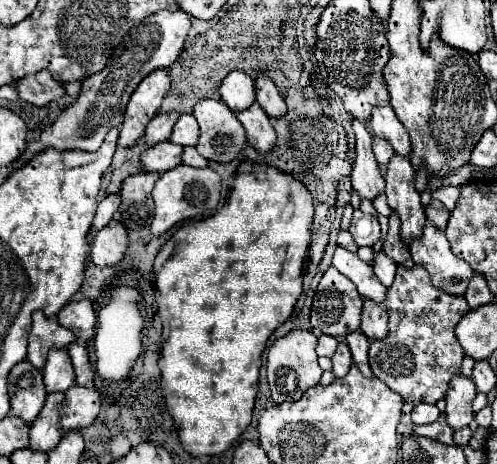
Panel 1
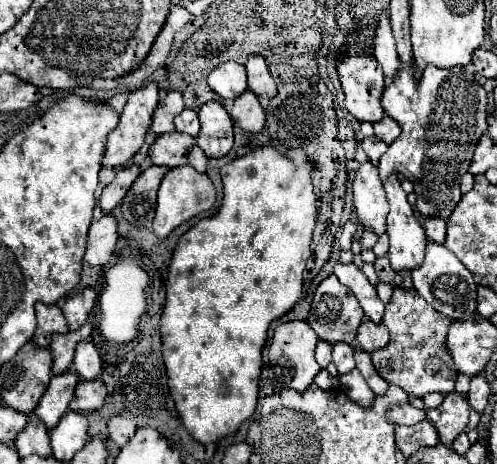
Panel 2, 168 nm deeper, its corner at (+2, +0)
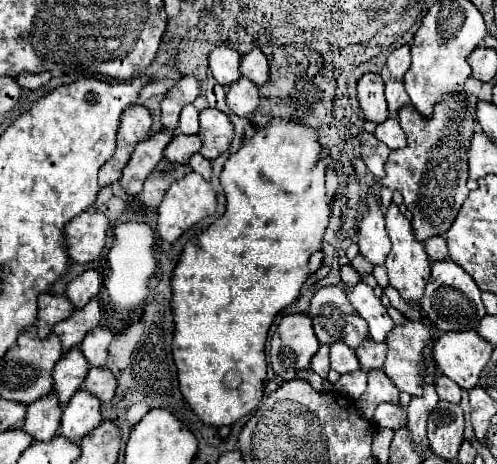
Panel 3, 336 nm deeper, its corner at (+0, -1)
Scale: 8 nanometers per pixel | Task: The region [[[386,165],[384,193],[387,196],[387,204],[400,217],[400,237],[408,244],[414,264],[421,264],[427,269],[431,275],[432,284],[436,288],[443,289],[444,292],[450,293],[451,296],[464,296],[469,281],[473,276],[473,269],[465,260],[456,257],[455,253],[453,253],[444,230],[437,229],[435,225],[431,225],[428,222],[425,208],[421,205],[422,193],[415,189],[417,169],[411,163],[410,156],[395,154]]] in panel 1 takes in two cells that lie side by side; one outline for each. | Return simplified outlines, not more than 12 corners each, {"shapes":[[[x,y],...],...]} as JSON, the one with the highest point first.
{"shapes":[[[410,156],[386,163],[387,204],[400,217],[400,237],[411,244],[428,219],[415,189]],[[428,222],[408,247],[432,284],[464,296],[474,272]]]}

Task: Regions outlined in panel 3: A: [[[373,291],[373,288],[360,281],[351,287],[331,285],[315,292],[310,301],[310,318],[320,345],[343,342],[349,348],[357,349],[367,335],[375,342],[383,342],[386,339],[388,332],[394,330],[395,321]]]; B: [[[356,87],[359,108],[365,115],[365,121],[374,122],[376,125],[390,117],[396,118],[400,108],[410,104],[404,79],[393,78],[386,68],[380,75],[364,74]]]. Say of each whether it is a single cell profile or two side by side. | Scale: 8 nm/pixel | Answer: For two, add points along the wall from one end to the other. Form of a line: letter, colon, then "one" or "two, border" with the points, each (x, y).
A: two, border (343, 286), (344, 294), (350, 305), (367, 324), (368, 334)
B: two, border (381, 74), (384, 95), (390, 116)

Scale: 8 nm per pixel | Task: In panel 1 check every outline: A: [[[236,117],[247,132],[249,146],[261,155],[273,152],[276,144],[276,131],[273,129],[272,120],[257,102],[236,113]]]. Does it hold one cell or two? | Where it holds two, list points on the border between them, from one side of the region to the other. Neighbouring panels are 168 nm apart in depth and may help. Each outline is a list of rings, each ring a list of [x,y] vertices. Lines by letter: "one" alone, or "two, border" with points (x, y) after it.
A: one

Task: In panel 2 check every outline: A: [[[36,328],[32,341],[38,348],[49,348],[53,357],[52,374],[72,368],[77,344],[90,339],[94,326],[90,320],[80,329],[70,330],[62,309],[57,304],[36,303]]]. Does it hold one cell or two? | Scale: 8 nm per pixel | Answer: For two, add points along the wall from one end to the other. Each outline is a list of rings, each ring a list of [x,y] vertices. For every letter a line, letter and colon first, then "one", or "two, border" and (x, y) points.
A: two, border (70, 330), (55, 332), (51, 336), (49, 347)

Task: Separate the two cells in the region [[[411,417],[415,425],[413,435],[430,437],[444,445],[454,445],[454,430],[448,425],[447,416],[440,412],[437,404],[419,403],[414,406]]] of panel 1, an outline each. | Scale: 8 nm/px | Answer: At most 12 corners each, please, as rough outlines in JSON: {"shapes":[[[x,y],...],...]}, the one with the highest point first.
{"shapes":[[[419,403],[411,417],[415,426],[438,421],[437,404]],[[440,412],[438,421],[415,426],[413,435],[454,445],[454,430]]]}

